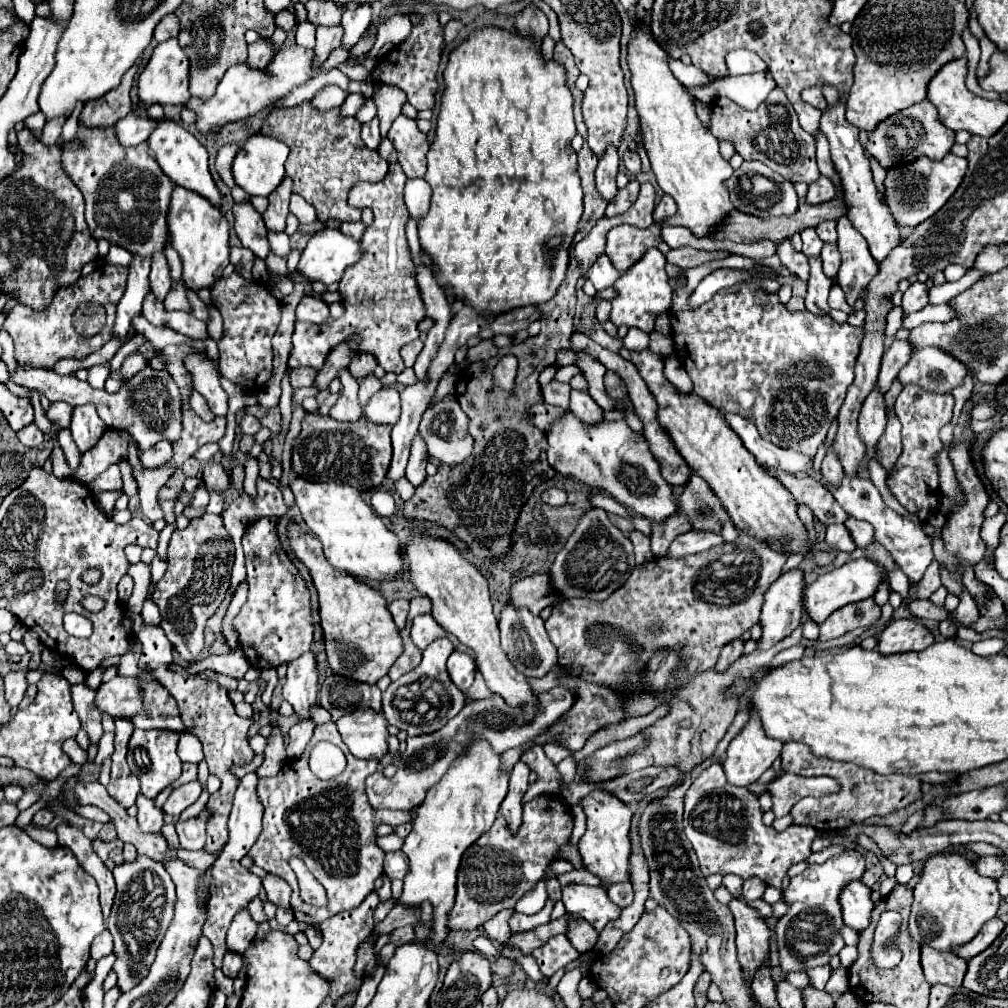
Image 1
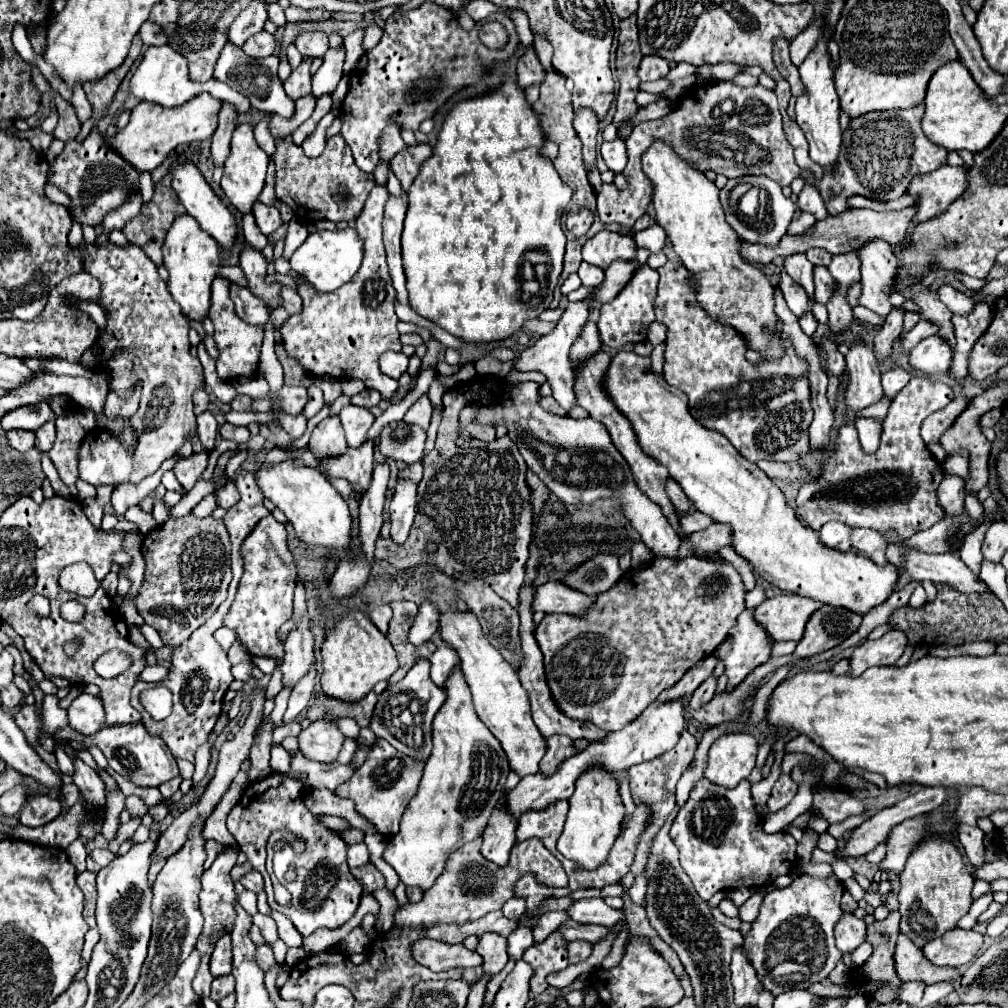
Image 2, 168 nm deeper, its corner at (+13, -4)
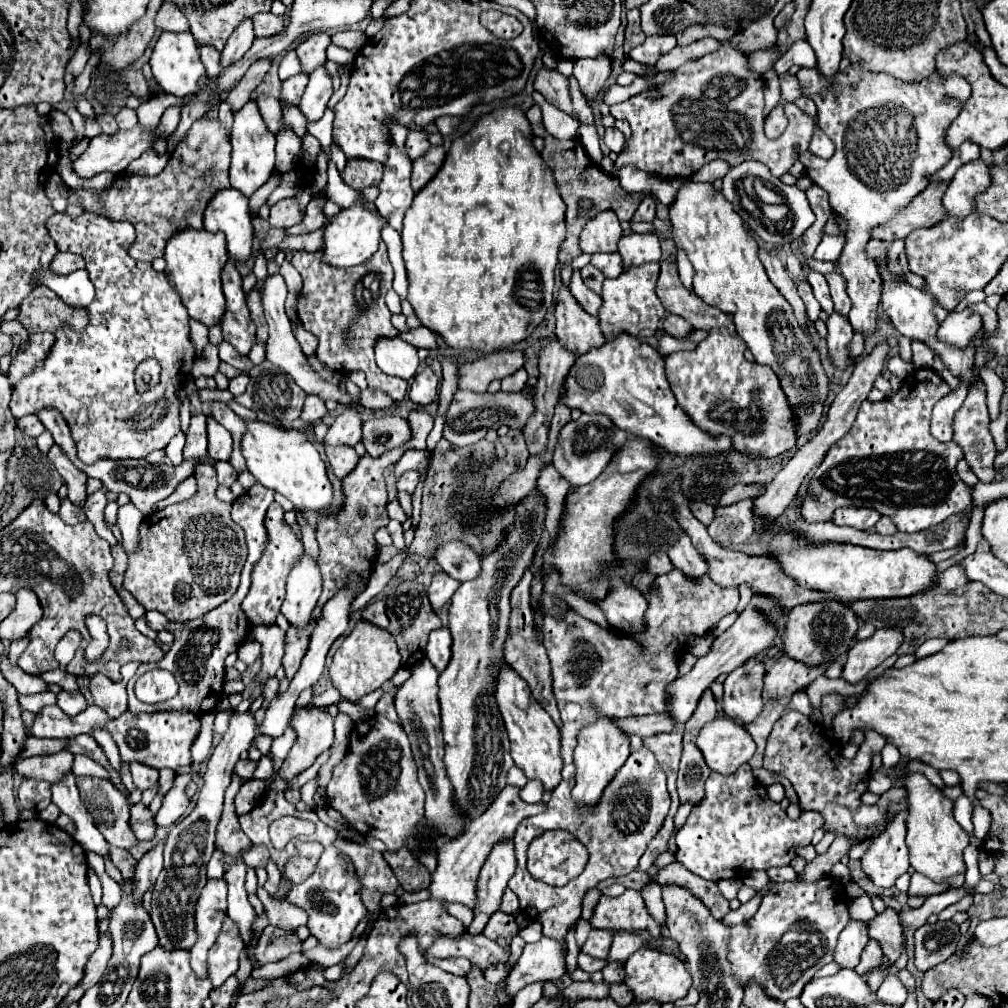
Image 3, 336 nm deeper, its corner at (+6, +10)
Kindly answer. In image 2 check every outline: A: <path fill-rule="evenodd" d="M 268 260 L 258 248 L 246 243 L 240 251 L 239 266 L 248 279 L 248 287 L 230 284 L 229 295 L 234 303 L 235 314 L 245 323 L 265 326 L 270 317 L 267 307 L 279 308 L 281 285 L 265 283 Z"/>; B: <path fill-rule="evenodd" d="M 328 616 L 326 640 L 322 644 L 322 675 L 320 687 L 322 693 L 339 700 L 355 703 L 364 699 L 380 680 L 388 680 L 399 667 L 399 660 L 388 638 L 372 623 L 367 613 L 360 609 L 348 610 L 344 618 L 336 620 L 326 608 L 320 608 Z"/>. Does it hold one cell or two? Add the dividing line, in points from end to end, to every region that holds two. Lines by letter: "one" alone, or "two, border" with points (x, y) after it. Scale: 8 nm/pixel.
A: two, border (248, 286), (264, 302), (266, 307)
B: one

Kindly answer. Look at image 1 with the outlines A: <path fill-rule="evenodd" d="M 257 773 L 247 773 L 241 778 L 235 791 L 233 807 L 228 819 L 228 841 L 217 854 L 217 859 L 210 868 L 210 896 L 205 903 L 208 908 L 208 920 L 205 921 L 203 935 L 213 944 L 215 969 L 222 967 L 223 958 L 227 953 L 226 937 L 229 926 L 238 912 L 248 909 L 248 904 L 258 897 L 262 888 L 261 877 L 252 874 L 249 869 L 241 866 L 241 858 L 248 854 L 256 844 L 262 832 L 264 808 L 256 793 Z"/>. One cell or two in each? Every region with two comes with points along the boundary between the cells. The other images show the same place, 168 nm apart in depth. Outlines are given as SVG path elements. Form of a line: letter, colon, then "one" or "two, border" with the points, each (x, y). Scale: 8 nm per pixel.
A: one

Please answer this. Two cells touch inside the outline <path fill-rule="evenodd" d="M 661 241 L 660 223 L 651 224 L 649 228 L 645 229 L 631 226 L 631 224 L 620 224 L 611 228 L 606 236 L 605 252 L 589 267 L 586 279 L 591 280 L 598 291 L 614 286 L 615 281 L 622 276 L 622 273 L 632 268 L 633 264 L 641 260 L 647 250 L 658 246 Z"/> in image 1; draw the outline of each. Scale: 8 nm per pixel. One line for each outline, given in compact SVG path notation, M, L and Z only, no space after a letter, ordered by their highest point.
M660 223L641 229L631 224L620 224L609 230L606 236L605 254L619 272L627 272L641 260L647 250L661 242Z
M603 253L601 254L601 257L589 267L586 279L591 280L596 290L601 291L604 290L604 288L614 286L615 281L621 276L622 272L619 272L619 270L613 266L609 257Z

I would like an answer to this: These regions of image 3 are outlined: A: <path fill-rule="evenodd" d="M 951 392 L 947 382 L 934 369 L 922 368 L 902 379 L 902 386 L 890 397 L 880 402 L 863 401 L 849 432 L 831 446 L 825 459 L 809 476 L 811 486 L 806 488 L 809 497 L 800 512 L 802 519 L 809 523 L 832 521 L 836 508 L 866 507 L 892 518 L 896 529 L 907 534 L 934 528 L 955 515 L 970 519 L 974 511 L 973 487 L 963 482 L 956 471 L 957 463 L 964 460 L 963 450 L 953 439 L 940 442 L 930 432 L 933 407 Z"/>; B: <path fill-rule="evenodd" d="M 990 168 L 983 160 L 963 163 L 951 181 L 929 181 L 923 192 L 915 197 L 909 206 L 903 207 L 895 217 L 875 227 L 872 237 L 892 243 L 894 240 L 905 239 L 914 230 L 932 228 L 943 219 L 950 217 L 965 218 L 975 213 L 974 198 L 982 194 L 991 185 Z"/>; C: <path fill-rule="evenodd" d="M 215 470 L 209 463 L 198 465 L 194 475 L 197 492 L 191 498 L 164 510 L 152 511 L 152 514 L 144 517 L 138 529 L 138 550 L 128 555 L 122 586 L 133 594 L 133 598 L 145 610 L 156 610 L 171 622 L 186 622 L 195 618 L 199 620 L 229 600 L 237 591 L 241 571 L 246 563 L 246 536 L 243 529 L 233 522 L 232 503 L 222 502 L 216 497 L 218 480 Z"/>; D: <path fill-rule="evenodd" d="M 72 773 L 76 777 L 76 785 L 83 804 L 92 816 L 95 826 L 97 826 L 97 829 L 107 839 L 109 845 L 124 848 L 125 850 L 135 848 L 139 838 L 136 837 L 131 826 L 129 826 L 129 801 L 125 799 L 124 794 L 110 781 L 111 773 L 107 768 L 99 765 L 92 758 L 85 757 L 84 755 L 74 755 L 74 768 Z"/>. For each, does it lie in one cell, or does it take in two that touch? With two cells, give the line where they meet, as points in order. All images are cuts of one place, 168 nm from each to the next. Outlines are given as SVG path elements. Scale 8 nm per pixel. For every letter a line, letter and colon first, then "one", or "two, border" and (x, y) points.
A: one
B: two, border (950, 181), (941, 201), (949, 215)
C: one
D: two, border (76, 777), (90, 776), (109, 780)

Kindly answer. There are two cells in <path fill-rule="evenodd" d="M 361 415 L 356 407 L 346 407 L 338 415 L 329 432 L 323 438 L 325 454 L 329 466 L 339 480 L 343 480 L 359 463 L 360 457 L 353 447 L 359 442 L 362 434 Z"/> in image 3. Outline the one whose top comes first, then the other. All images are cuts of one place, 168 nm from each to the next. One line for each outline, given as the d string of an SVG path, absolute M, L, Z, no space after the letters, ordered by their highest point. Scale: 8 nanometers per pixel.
M346 407L330 425L329 432L323 438L324 446L346 445L354 447L361 439L361 417L356 407Z
M326 446L324 450L329 466L339 480L344 481L344 478L355 469L360 460L351 446Z

